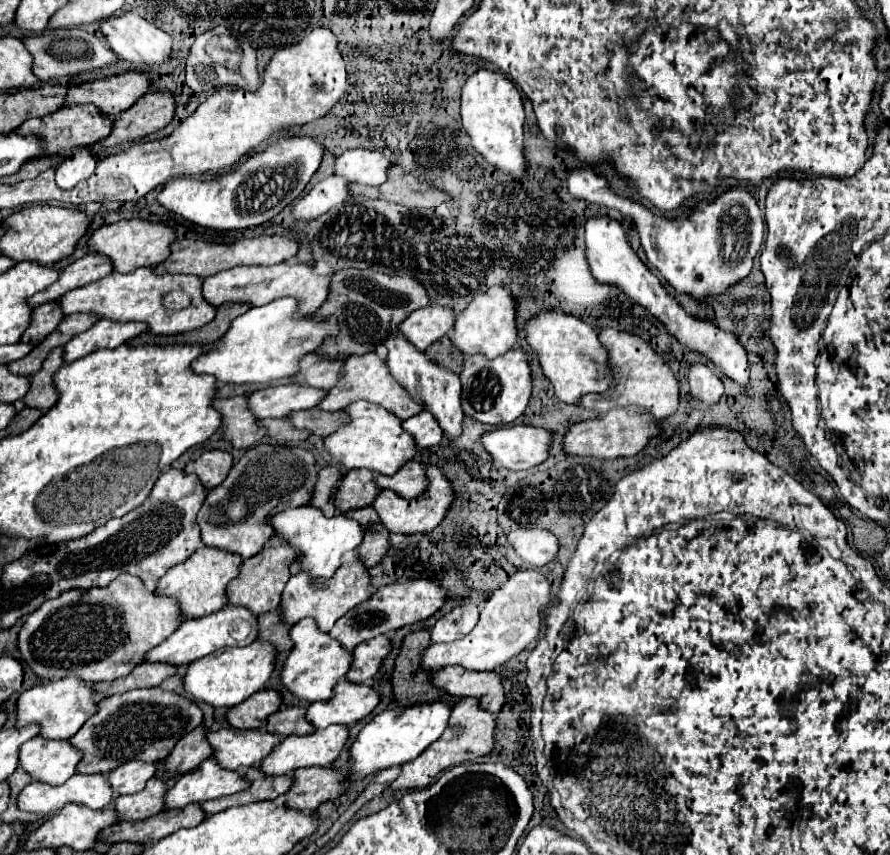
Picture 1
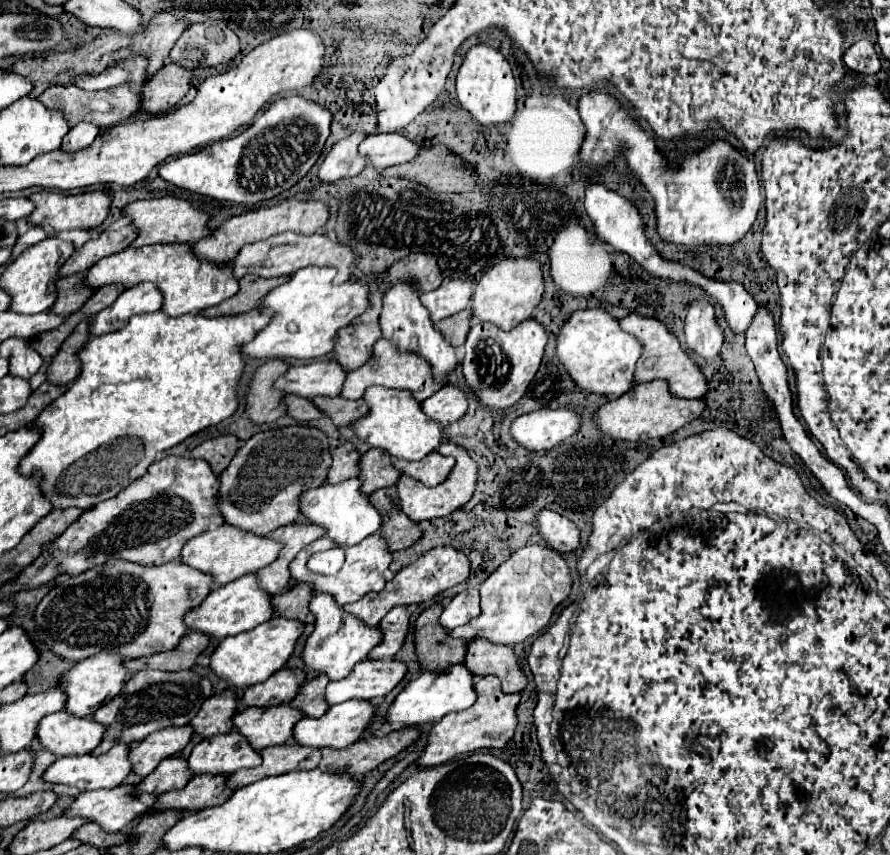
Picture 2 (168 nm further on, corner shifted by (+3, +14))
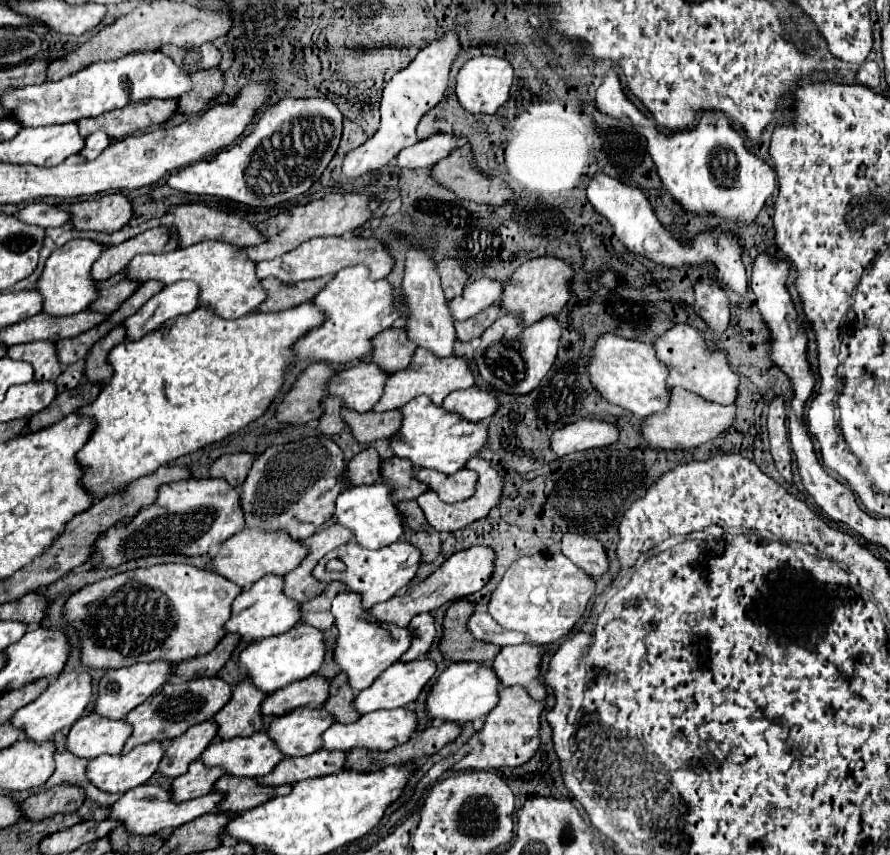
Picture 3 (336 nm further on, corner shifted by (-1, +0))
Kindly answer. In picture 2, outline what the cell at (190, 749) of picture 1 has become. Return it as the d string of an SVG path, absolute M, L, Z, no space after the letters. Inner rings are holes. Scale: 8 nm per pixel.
M226 688L220 694L210 696L200 712L192 718L192 728L202 738L212 738L216 734L226 734L232 730L232 716L236 714L236 692L234 688Z

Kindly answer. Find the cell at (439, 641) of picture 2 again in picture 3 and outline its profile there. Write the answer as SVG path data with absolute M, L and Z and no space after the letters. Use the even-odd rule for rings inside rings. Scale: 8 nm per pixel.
M456 600L444 614L442 640L438 644L444 658L452 662L478 662L488 664L496 658L500 646L474 640L466 630L466 618L472 614L472 602Z

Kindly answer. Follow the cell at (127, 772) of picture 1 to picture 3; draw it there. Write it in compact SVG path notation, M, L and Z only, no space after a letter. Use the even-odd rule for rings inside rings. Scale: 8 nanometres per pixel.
M214 720L202 722L200 726L192 726L186 730L186 734L174 738L158 766L158 774L166 778L182 776L188 770L188 764L198 760L200 754L206 750L206 746L216 738L216 724Z

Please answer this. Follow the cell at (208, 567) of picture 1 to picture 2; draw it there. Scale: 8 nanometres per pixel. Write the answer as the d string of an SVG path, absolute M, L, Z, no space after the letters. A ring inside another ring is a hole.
M222 524L214 530L208 530L192 540L186 542L182 550L182 562L200 570L200 572L210 572L216 578L218 586L224 586L244 574L258 572L260 568L272 564L282 550L282 544L276 540L270 540L268 536L256 536L252 532L244 532L240 528L234 528L230 524ZM256 564L256 566L248 566Z

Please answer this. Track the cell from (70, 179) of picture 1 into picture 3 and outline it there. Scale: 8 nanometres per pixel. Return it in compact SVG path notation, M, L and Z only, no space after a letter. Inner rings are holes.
M98 130L98 132L94 132L94 134L90 134L90 136L86 138L86 144L84 144L80 156L88 158L88 160L94 160L108 144L110 144L110 138L108 138L104 132Z

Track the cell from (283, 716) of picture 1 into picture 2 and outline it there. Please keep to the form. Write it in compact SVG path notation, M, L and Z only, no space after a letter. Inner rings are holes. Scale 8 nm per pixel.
M316 676L314 680L306 682L298 696L290 702L292 706L296 708L302 708L306 712L306 716L312 716L312 718L320 718L330 706L326 704L326 684L328 684L328 676Z

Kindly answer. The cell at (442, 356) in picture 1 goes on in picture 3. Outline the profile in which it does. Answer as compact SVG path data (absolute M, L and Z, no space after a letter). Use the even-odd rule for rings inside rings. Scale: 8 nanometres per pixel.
M490 306L486 310L482 310L480 314L476 314L474 318L468 318L466 322L456 322L456 338L460 342L470 342L472 338L480 338L480 334L492 326L494 320L498 320L498 306Z

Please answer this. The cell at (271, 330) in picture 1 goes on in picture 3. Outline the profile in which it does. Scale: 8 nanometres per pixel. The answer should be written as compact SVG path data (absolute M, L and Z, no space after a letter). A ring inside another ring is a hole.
M350 266L340 270L310 302L322 314L326 314L326 320L298 338L292 352L296 360L308 358L328 364L352 362L366 356L372 350L370 340L382 330L390 328L400 316L400 308L392 298L392 286L386 280L370 280L366 266Z

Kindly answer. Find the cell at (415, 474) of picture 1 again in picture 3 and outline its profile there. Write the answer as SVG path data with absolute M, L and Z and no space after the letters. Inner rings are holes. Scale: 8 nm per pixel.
M416 470L416 478L428 484L442 502L462 502L474 494L476 474L472 470L458 470L454 474L438 474L436 470Z

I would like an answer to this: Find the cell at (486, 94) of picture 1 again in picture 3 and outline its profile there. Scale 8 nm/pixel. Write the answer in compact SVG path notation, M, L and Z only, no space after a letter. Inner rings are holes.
M478 56L468 60L456 76L456 96L460 106L470 114L496 114L510 98L512 86L512 66L504 58L496 56Z

